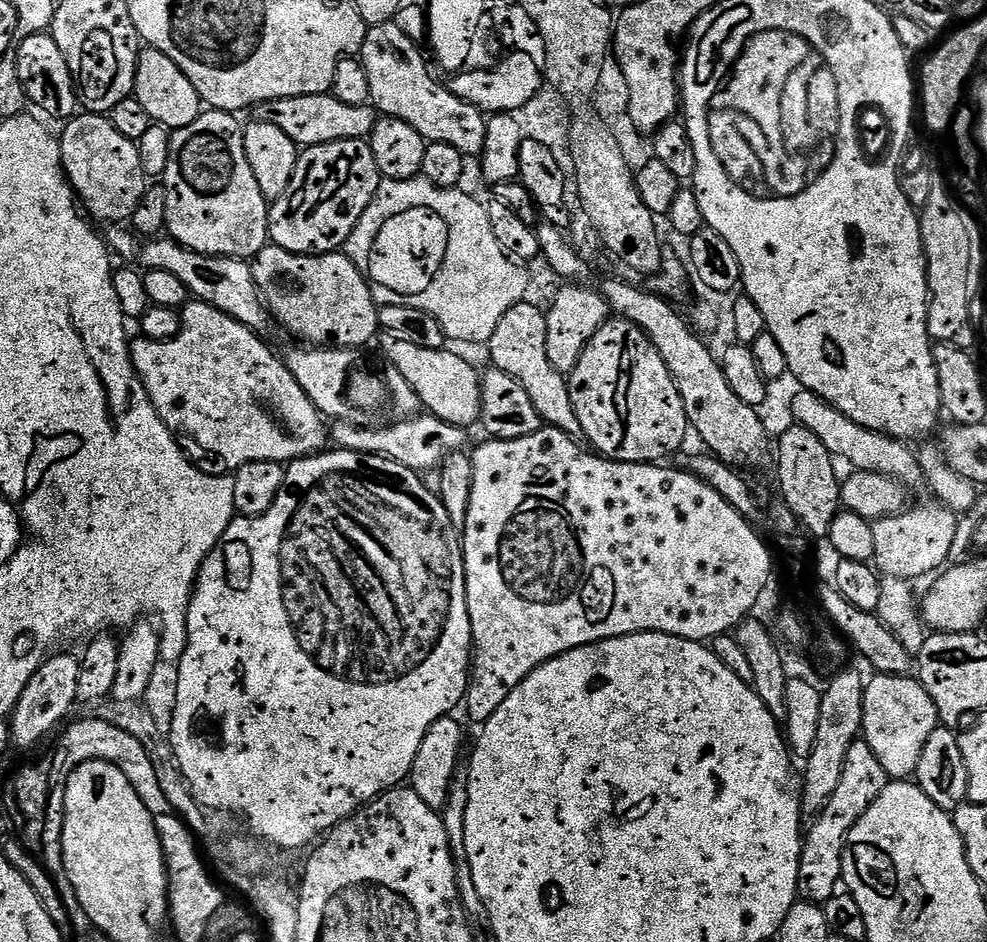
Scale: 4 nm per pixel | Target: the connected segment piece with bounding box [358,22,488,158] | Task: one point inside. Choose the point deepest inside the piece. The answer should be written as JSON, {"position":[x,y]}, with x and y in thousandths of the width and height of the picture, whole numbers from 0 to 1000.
{"position":[406,90]}

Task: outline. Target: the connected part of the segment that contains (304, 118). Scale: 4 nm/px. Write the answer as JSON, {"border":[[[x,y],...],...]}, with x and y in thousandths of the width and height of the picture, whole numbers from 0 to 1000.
{"border":[[[334,100],[271,106],[257,116],[258,130],[282,134],[282,138],[294,142],[294,146],[302,155],[333,153],[343,149],[368,149],[376,145],[377,135],[381,133],[382,126],[382,120],[373,110],[351,113],[351,108],[342,108],[342,104]]]}

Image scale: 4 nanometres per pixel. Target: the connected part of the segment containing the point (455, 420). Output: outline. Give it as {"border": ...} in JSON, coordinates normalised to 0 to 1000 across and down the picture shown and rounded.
{"border":[[[389,355],[384,358],[383,365],[389,368],[388,377],[393,385],[398,386],[419,410],[419,418],[424,418],[427,430],[437,441],[450,446],[460,454],[473,455],[487,445],[490,431],[490,413],[488,411],[488,399],[474,382],[469,382],[462,374],[454,374],[453,368],[444,372],[432,372],[432,367],[418,367],[415,363],[407,363],[407,359]]]}

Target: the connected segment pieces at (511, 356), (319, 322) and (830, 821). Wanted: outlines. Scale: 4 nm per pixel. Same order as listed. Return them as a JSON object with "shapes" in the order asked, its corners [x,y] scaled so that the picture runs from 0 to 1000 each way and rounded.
{"shapes":[[[[534,321],[523,323],[509,333],[509,342],[505,342],[505,350],[501,350],[494,360],[492,373],[498,377],[497,385],[502,391],[517,397],[517,401],[524,403],[535,415],[537,427],[541,427],[541,435],[545,435],[552,451],[569,456],[574,463],[588,465],[592,458],[578,423],[572,396],[561,393],[561,389],[557,389],[557,380],[553,380],[554,341],[552,328],[542,327]]],[[[268,261],[254,277],[255,290],[257,291],[257,299],[261,304],[263,313],[267,315],[267,321],[272,325],[272,334],[277,341],[280,340],[293,352],[296,357],[301,357],[301,362],[307,363],[312,367],[323,367],[325,369],[364,369],[368,370],[369,365],[373,365],[382,360],[383,349],[385,348],[385,333],[383,324],[377,316],[377,308],[373,305],[373,298],[370,297],[368,291],[365,290],[363,281],[356,276],[348,266],[343,268],[327,268],[325,272],[303,272],[297,268],[291,268],[279,261]]],[[[874,783],[861,792],[859,804],[853,817],[853,830],[849,830],[849,839],[841,847],[841,851],[826,867],[823,880],[818,880],[815,887],[815,901],[811,912],[809,928],[809,951],[812,956],[834,962],[839,954],[852,946],[855,933],[855,902],[859,899],[859,887],[863,878],[877,864],[877,860],[894,843],[894,839],[902,831],[898,817],[894,817],[894,809],[881,796]]]]}

